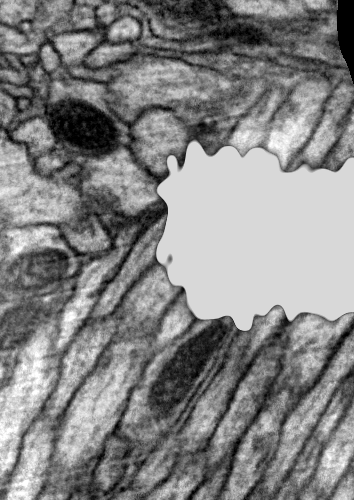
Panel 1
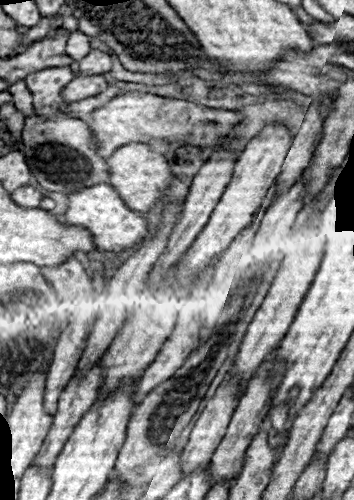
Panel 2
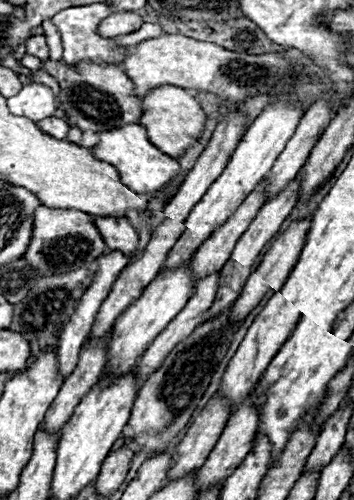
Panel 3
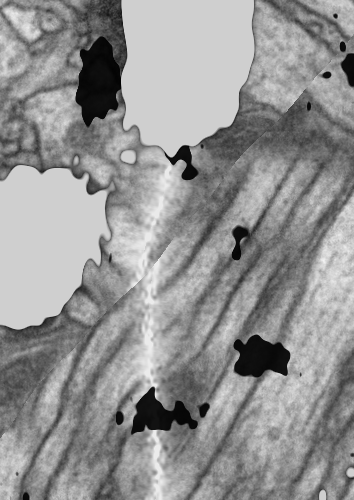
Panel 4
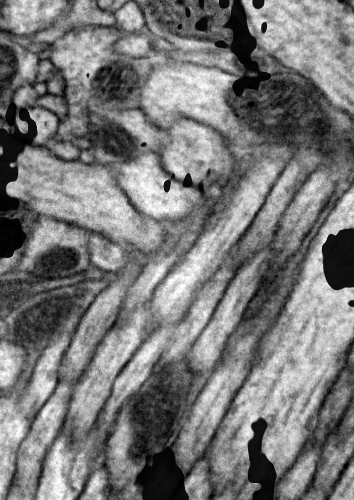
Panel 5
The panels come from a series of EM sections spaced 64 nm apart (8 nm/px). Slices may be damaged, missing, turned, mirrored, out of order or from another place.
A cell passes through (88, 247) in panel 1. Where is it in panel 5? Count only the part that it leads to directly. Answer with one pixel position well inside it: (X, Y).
(109, 257)

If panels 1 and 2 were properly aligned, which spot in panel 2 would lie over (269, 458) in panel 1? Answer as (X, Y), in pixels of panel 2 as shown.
(283, 454)

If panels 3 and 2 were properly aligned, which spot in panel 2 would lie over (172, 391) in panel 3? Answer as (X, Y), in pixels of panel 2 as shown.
(155, 436)

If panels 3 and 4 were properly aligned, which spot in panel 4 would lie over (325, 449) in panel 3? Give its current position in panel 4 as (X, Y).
(316, 469)

